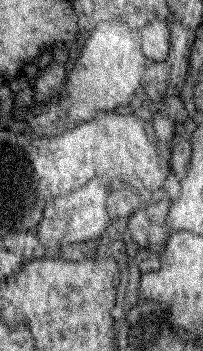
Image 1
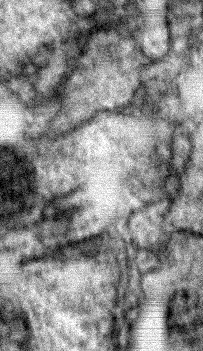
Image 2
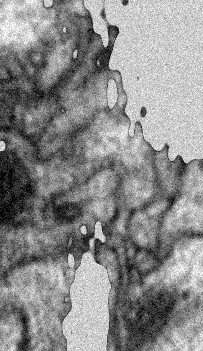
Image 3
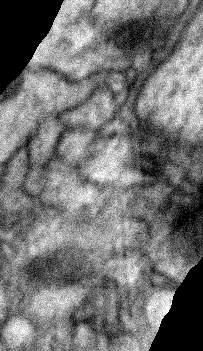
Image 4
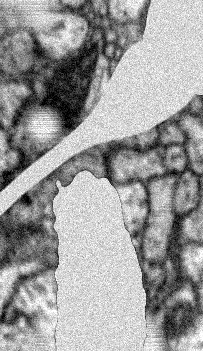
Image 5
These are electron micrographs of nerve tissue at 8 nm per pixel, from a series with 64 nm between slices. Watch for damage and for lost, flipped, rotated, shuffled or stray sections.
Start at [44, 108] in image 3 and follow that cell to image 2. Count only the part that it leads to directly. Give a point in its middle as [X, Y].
[35, 122]

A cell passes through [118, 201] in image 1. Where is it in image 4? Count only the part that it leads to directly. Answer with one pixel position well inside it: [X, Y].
[72, 148]

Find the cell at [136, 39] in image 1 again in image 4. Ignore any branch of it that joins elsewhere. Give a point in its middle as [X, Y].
[53, 245]

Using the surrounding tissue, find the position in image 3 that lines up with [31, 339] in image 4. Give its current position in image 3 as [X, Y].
[66, 1]

